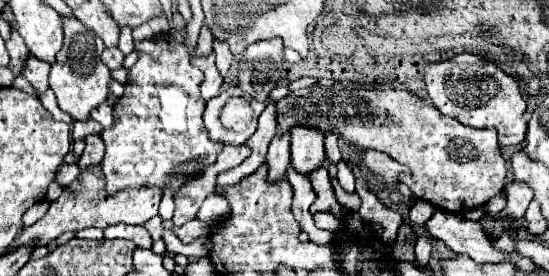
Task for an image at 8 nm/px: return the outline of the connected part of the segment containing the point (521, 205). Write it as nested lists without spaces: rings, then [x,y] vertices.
[[[513,183],[513,185],[507,185],[505,187],[505,193],[507,193],[507,207],[497,217],[521,219],[525,215],[525,211],[527,211],[527,205],[533,199],[533,191],[527,185]]]

